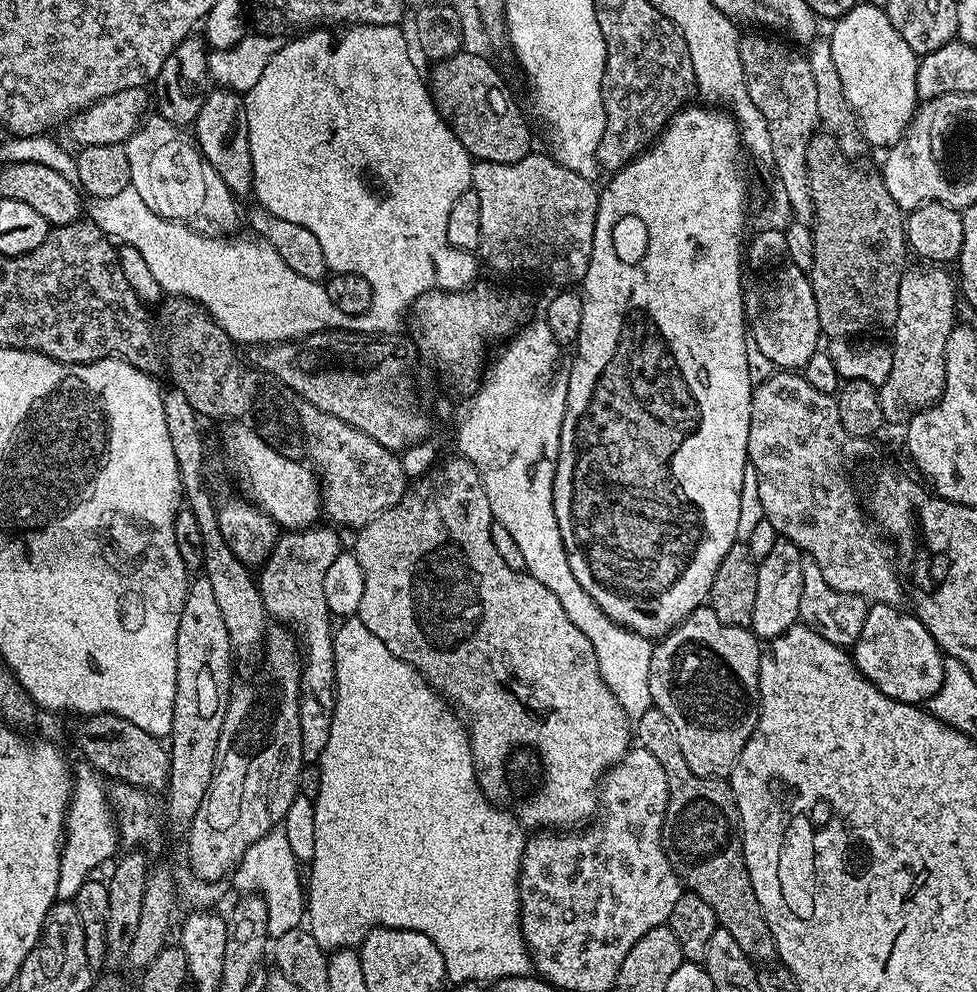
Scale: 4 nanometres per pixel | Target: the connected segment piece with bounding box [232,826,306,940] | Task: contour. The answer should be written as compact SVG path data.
M277 826L272 828L270 831L266 833L262 838L258 840L258 842L254 842L250 848L248 848L246 854L243 855L243 858L241 858L239 864L236 867L236 871L232 874L232 879L234 879L235 886L239 889L238 892L242 894L259 894L263 897L264 901L267 904L267 930L269 937L271 939L276 939L278 937L281 937L282 934L286 934L287 931L296 929L298 927L301 927L301 924L303 923L303 920L306 916L306 888L304 885L304 880L302 877L302 872L300 876L300 872L298 870L300 868L300 862L299 860L294 856L292 853L292 849L290 849L290 845L288 843L288 839L286 839L286 832L282 826Z

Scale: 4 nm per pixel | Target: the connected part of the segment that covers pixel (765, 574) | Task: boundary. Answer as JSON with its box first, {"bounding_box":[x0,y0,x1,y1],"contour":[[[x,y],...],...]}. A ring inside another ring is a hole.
{"bounding_box":[750,538,804,642],"contour":[[[778,538],[771,547],[770,554],[758,561],[758,595],[754,597],[754,614],[750,625],[750,631],[755,634],[757,640],[767,642],[778,638],[800,620],[804,559],[799,546],[790,543],[789,540]]]}

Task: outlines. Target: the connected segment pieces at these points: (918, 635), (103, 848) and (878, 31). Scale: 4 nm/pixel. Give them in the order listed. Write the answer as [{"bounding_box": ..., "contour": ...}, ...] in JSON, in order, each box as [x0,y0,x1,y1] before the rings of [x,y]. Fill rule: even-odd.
[{"bounding_box":[850,603,946,706],"contour":[[[873,603],[866,622],[862,622],[862,634],[851,645],[850,655],[856,669],[882,694],[903,704],[920,706],[938,694],[946,658],[926,626],[919,624],[911,611],[900,610],[895,604]]]},{"bounding_box":[57,767,118,901],"contour":[[[77,767],[66,817],[66,839],[60,849],[57,901],[75,901],[78,890],[82,890],[85,882],[95,873],[92,871],[102,867],[104,863],[107,865],[117,855],[116,832],[118,833],[118,824],[114,819],[114,809],[110,803],[110,792],[106,787],[105,777],[94,768]]]},{"bounding_box":[831,2,918,150],"contour":[[[858,2],[849,12],[831,25],[832,53],[834,66],[842,81],[842,94],[846,94],[846,102],[850,102],[852,112],[856,116],[858,131],[863,143],[873,144],[876,148],[887,150],[903,138],[910,126],[918,107],[916,94],[916,66],[918,57],[910,46],[906,46],[906,38],[894,30],[894,22],[890,22],[887,11],[878,6],[870,6],[866,2]]]}]

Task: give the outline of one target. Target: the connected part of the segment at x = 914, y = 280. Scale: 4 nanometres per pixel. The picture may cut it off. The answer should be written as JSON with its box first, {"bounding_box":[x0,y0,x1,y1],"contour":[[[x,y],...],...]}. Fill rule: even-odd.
{"bounding_box":[879,266,958,423],"contour":[[[920,266],[905,271],[902,278],[902,286],[898,286],[898,318],[890,329],[890,347],[893,354],[890,375],[886,382],[879,385],[879,405],[885,423],[907,423],[914,416],[926,408],[931,408],[940,400],[942,390],[945,388],[945,358],[946,342],[950,338],[952,329],[957,327],[956,320],[956,296],[958,300],[958,284],[948,273],[944,266]]]}

